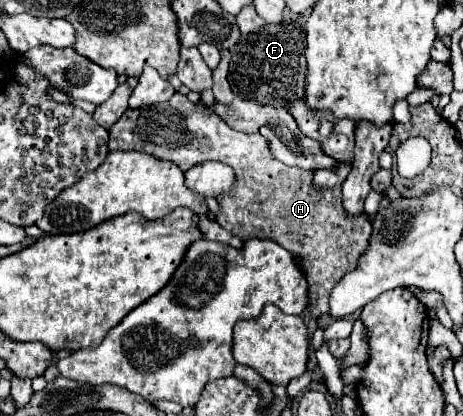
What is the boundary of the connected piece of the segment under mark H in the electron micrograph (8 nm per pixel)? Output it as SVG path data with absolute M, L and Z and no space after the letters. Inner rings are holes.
M174 93L170 101L144 107L144 109L128 109L112 127L110 127L110 151L142 151L148 155L154 155L158 159L168 159L174 161L182 171L194 167L196 163L202 161L220 161L224 165L230 165L236 173L236 187L232 193L226 193L226 197L218 197L216 201L222 207L222 213L216 215L220 219L220 225L228 229L232 235L240 237L242 241L252 239L252 237L268 237L276 243L280 243L284 249L288 249L292 255L300 255L304 261L304 271L306 279L310 285L310 311L314 317L320 317L328 313L330 309L330 291L332 287L352 269L356 269L360 257L368 249L372 225L368 217L362 215L346 215L342 209L342 189L330 189L330 191L318 191L312 185L312 171L288 167L280 163L268 149L268 141L260 137L258 133L240 133L234 131L232 127L226 125L222 117L218 117L212 109L206 105L196 105L188 101L188 97Z

